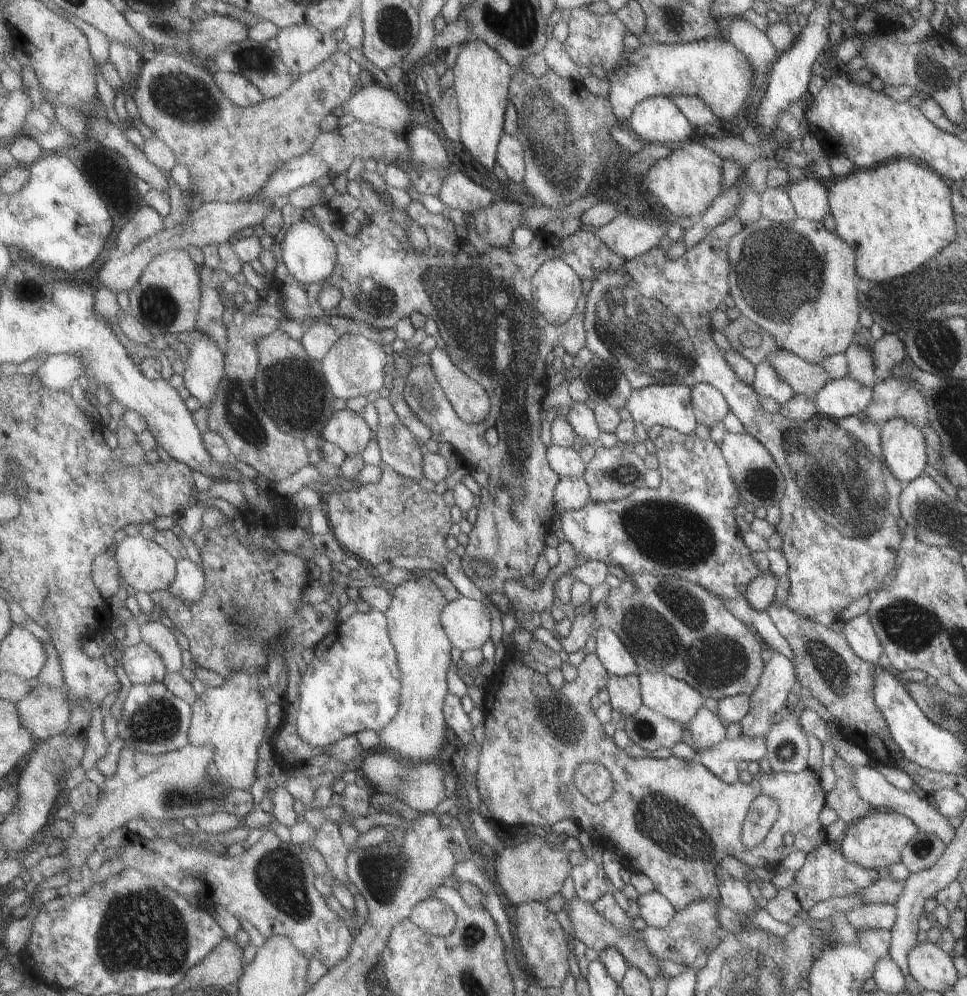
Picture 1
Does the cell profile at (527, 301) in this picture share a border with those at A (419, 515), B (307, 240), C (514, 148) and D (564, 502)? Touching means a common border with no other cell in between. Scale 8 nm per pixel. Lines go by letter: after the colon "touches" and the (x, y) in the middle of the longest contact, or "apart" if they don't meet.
A: touches (471, 579)
B: touches (327, 234)
C: apart
D: touches (554, 495)

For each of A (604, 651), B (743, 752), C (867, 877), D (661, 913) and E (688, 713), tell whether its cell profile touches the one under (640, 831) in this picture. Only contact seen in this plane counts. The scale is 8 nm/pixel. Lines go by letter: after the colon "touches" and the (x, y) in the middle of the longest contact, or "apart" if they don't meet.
A: touches (602, 664)
B: touches (715, 773)
C: touches (817, 848)
D: touches (667, 898)
E: apart

